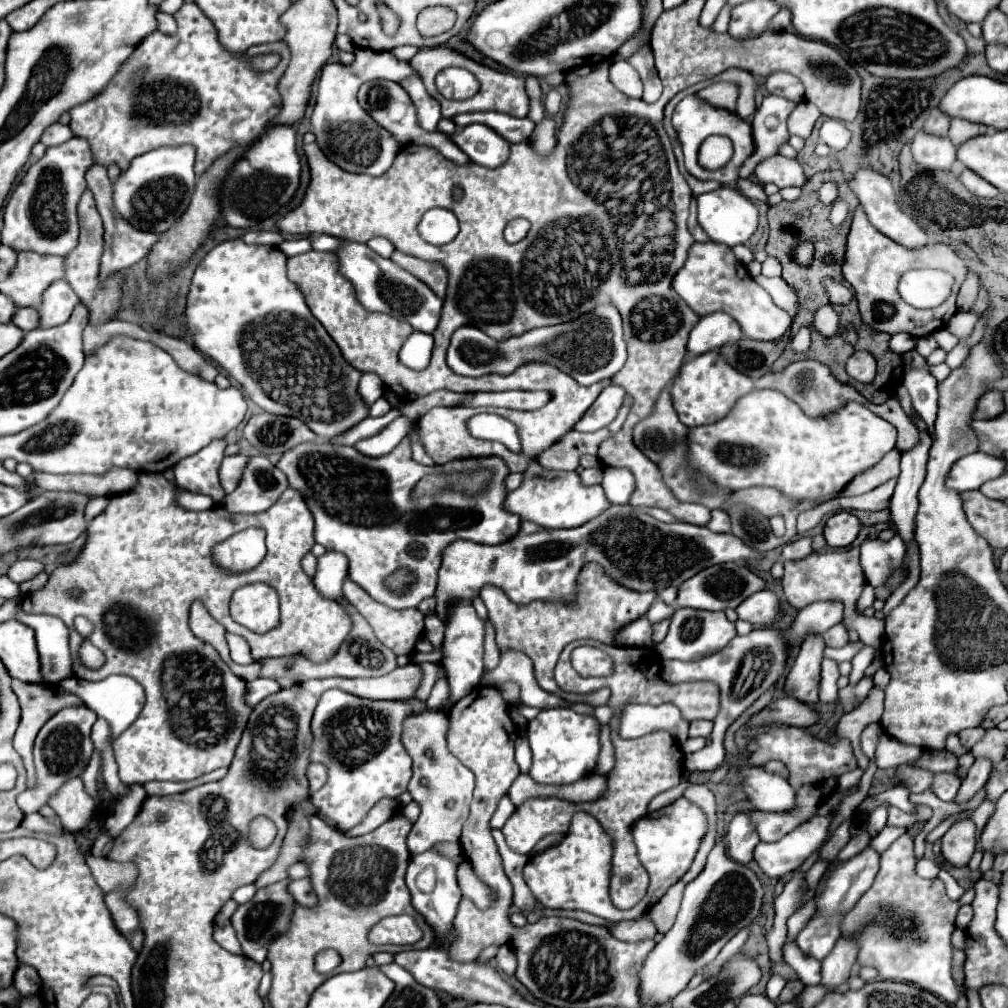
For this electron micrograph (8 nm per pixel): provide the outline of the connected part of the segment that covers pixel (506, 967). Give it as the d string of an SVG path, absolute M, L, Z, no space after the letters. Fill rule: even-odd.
M502 946L496 954L496 962L502 971L504 971L508 976L514 976L516 972L516 956L512 952L510 946Z

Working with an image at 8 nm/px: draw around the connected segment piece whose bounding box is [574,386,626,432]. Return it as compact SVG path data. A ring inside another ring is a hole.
M608 386L608 388L604 388L600 392L600 396L596 398L596 402L580 418L580 422L576 422L574 430L576 432L596 432L596 430L608 426L616 418L618 408L622 406L624 394L626 392L620 386Z

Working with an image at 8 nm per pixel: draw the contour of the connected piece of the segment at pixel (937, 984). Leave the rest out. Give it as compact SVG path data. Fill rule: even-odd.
M906 832L900 836L886 852L880 856L880 870L872 884L872 888L858 900L858 904L848 912L842 920L842 934L856 934L860 938L860 952L858 952L858 964L860 966L874 966L880 972L880 980L900 980L900 982L912 982L924 990L930 990L938 998L942 998L948 1004L954 1004L958 998L958 988L950 974L950 958L952 958L952 944L950 934L956 928L956 912L962 904L970 904L974 898L974 888L968 888L964 896L958 902L952 902L946 898L944 884L940 878L924 880L914 872L916 858L912 852L912 836Z

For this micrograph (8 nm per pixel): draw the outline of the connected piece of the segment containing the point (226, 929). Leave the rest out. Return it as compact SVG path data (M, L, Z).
M228 900L220 910L218 914L214 916L214 940L228 952L232 954L242 954L240 950L240 942L236 938L236 932L230 924L230 916L232 912L238 908L238 904L234 900Z

